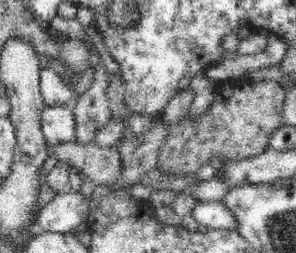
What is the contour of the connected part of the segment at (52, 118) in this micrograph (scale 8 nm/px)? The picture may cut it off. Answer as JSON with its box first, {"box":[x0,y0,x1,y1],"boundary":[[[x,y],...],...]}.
{"box":[40,105,76,146],"boundary":[[[72,105],[46,106],[40,115],[42,131],[47,136],[47,143],[56,146],[74,142],[76,139],[76,120],[72,114]]]}

